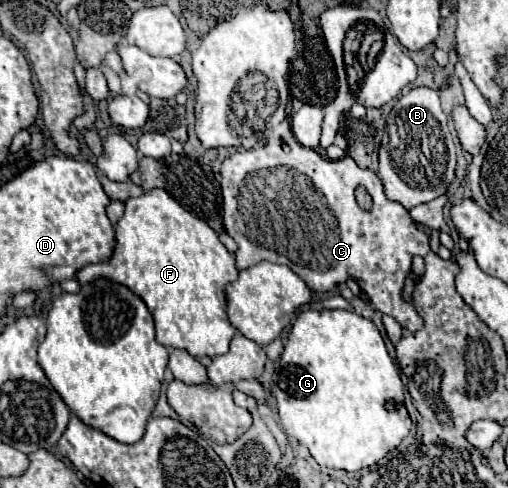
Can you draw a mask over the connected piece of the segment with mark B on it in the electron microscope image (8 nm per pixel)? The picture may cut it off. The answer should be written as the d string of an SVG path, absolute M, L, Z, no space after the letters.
M409 90L389 112L379 148L379 178L387 198L401 202L407 210L429 202L447 192L455 180L455 166L455 144L447 128L447 116L439 104L439 90Z

